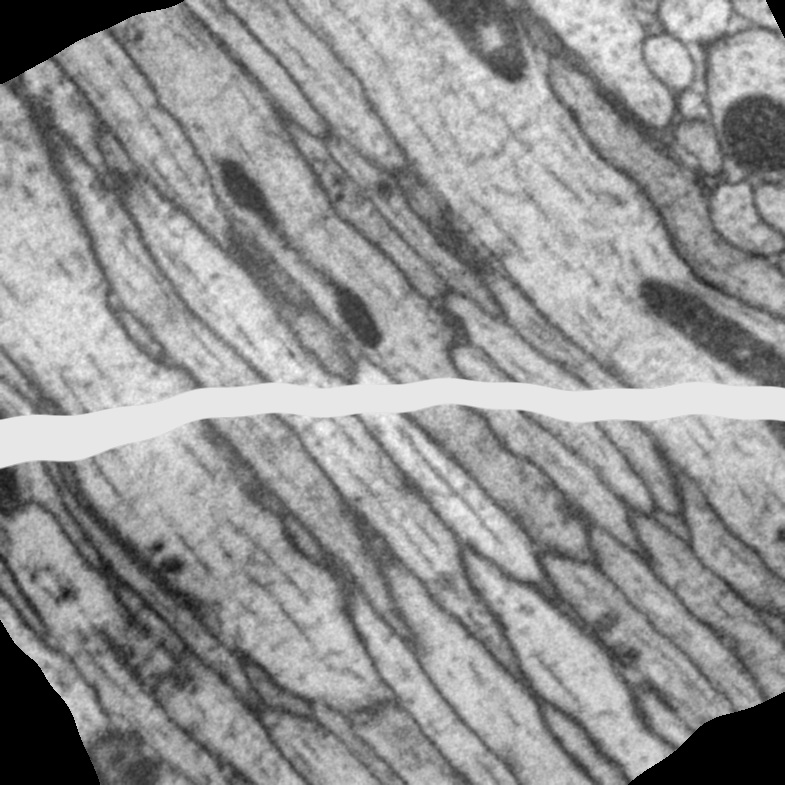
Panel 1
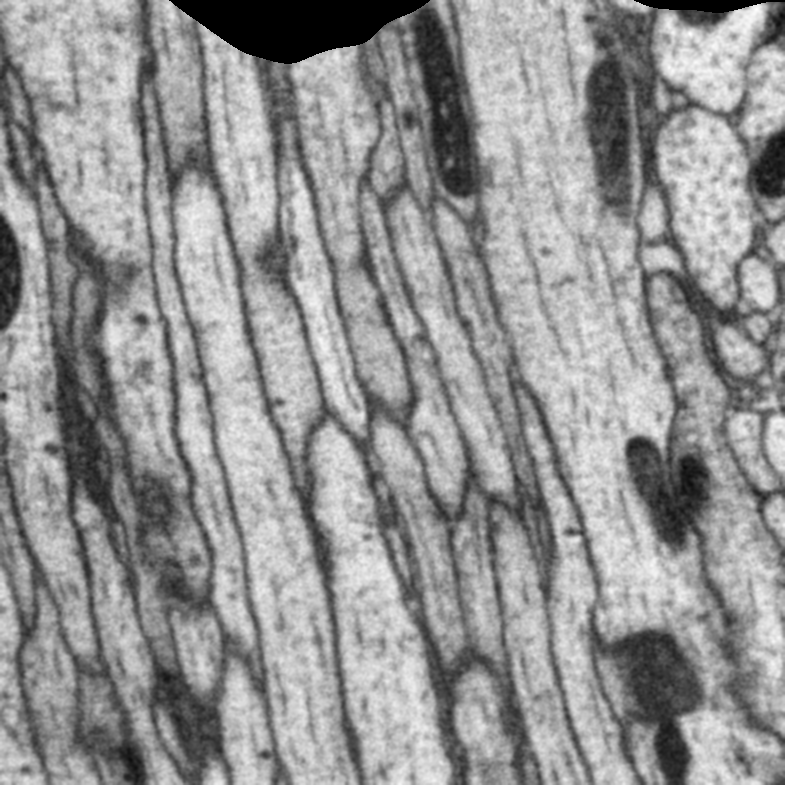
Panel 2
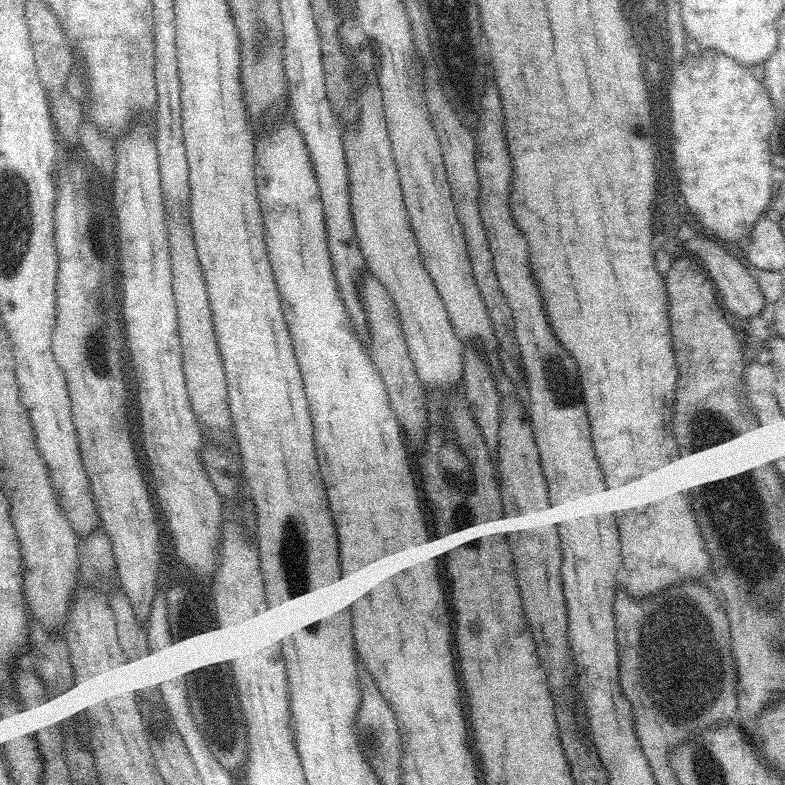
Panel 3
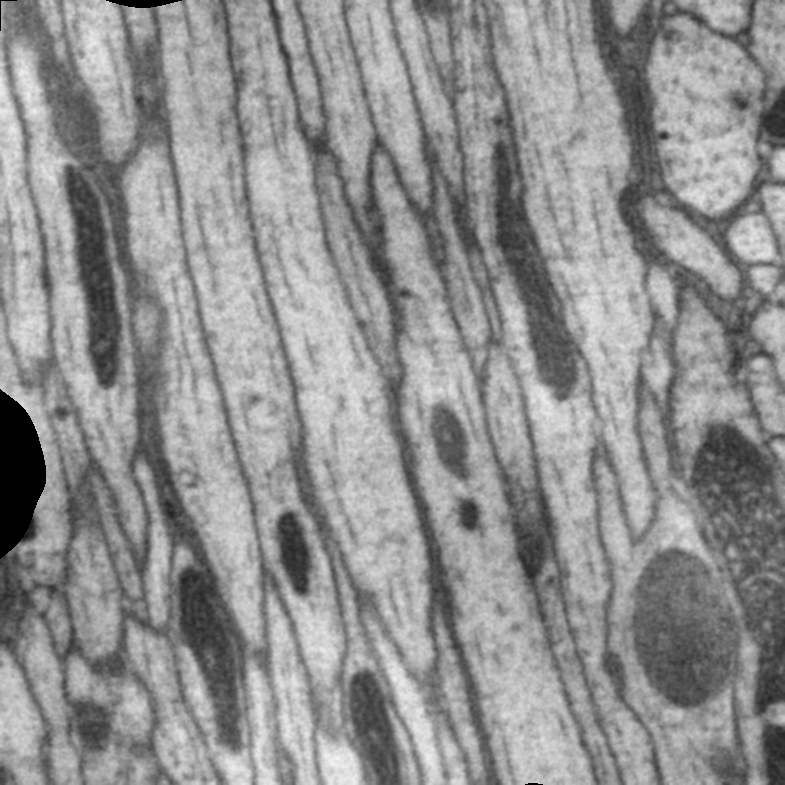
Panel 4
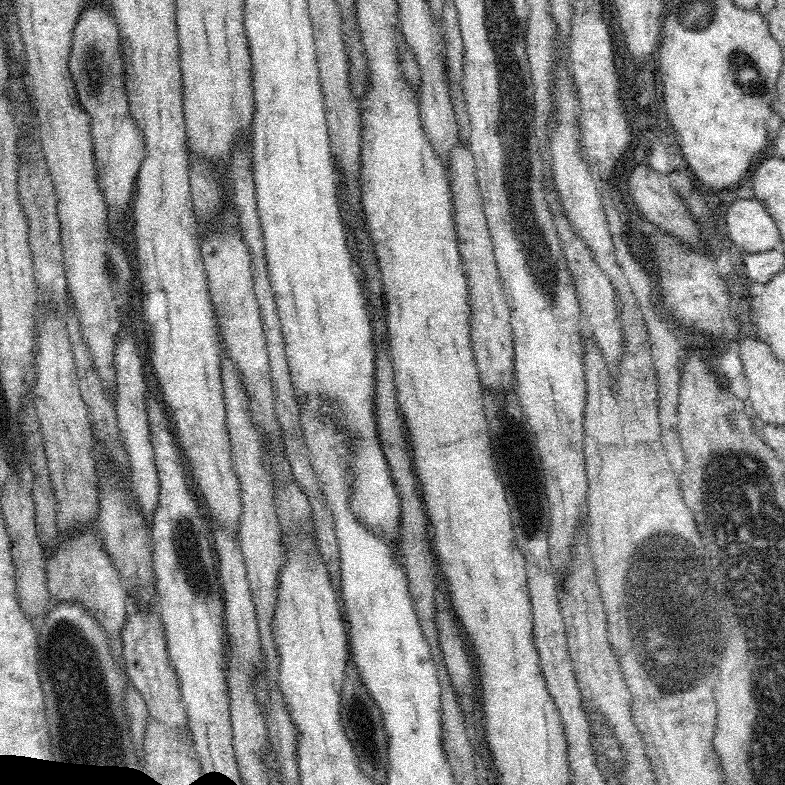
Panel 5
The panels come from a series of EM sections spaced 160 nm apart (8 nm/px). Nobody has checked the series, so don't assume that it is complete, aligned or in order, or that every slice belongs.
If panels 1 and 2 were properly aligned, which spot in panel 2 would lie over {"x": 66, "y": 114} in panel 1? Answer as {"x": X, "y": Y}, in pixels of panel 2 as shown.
{"x": 208, "y": 45}

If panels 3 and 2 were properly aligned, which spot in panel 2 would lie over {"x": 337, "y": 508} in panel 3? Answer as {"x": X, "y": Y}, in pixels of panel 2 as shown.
{"x": 315, "y": 542}

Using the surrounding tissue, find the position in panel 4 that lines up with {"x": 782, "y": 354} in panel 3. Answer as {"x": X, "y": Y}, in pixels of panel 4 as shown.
{"x": 784, "y": 349}

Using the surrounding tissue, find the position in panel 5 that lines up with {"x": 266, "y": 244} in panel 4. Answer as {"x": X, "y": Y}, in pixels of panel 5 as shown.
{"x": 277, "y": 208}

